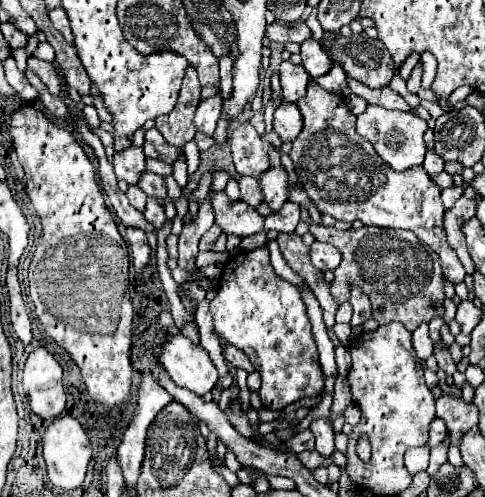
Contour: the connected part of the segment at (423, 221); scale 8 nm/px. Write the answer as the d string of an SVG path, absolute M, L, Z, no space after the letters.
M310 82L306 96L300 98L296 106L302 112L304 128L294 140L290 158L308 198L314 204L320 204L322 200L318 210L344 222L360 220L364 226L412 230L440 256L444 276L454 284L464 282L466 270L450 248L442 226L440 188L432 182L424 166L414 166L404 172L388 168L388 164L376 154L374 146L356 134L354 114L340 94L332 94Z

